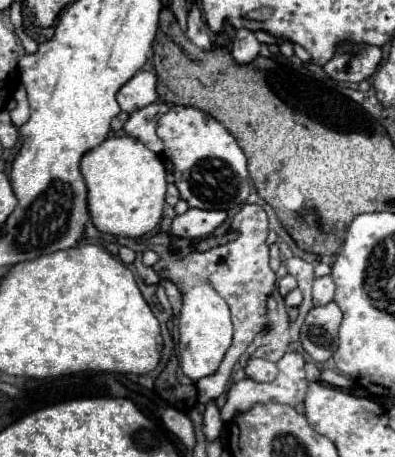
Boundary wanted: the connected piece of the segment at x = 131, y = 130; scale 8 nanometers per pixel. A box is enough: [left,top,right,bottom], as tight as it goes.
[124,102,170,156]

